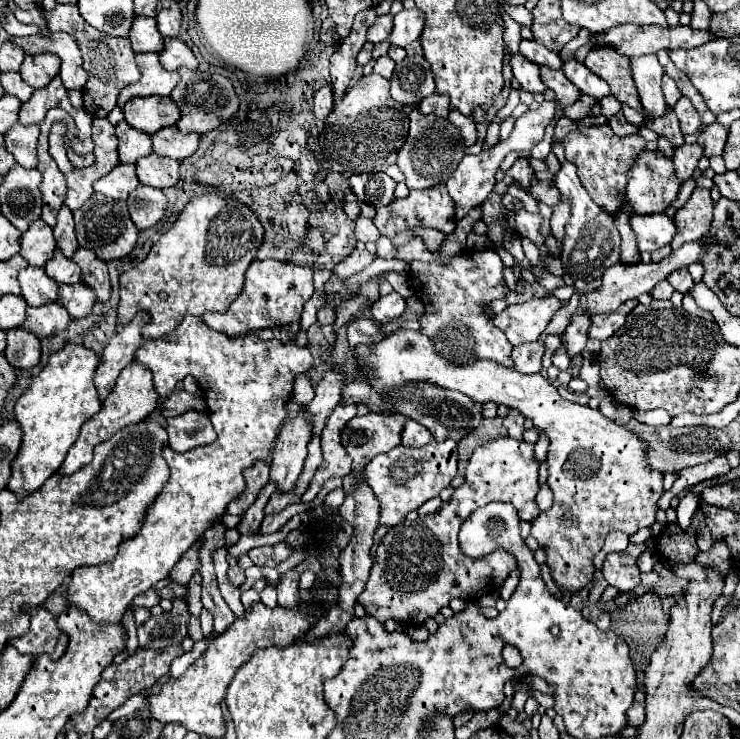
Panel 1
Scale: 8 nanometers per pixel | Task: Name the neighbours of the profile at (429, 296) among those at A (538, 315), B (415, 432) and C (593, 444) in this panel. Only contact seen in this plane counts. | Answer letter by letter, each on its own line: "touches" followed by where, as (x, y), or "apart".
A: touches (501, 330)
B: apart
C: touches (460, 364)

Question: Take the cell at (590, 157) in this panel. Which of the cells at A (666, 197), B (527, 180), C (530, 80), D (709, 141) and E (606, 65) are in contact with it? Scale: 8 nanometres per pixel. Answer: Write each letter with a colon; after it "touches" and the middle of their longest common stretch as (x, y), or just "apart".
A: touches (630, 169)
B: apart
C: apart
D: apart
E: apart

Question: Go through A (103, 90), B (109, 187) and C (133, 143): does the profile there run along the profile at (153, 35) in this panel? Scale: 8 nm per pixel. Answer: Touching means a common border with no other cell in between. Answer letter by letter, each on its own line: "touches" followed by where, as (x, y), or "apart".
A: touches (130, 45)
B: apart
C: apart

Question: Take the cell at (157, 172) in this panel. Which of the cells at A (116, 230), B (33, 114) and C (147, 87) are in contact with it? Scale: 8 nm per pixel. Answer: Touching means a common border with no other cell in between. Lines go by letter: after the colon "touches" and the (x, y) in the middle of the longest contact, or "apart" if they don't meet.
A: apart
B: apart
C: apart

